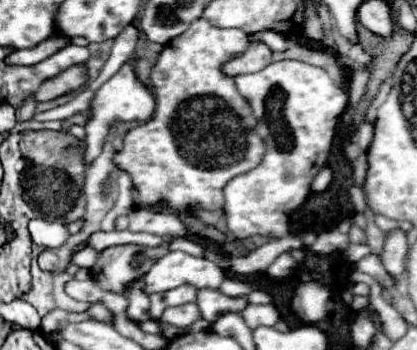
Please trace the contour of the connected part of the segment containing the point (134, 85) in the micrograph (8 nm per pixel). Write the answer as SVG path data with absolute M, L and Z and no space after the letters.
M135 58L127 60L121 70L111 76L93 96L91 100L91 118L87 120L85 124L85 130L87 130L87 136L85 136L85 162L91 164L99 154L101 154L101 148L105 144L105 138L111 130L113 124L121 122L121 120L137 120L137 122L145 122L153 116L153 110L155 110L155 96L153 92L137 78L137 72L135 72Z

